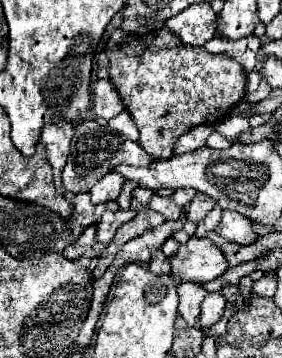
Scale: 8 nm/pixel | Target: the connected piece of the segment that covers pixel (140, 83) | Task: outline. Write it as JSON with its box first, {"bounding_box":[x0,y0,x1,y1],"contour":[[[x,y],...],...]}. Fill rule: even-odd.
{"bounding_box":[105,27,247,159],"contour":[[[167,27],[149,31],[145,35],[125,35],[125,39],[113,51],[109,51],[105,43],[105,53],[109,57],[109,79],[141,133],[139,145],[155,159],[171,157],[177,137],[187,133],[191,127],[213,125],[227,119],[233,107],[239,105],[245,97],[247,73],[237,61],[227,55],[207,53],[203,47],[185,45],[177,35],[171,35]]]}

